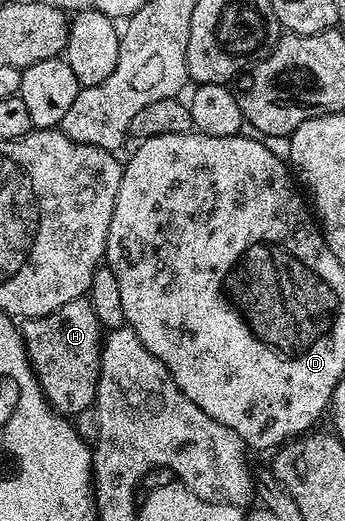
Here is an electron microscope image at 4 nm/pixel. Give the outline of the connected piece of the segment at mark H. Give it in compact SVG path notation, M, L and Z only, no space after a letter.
M87 296L58 307L50 315L29 317L19 326L24 336L28 362L36 372L38 383L57 413L75 415L92 409L100 374L100 317Z

